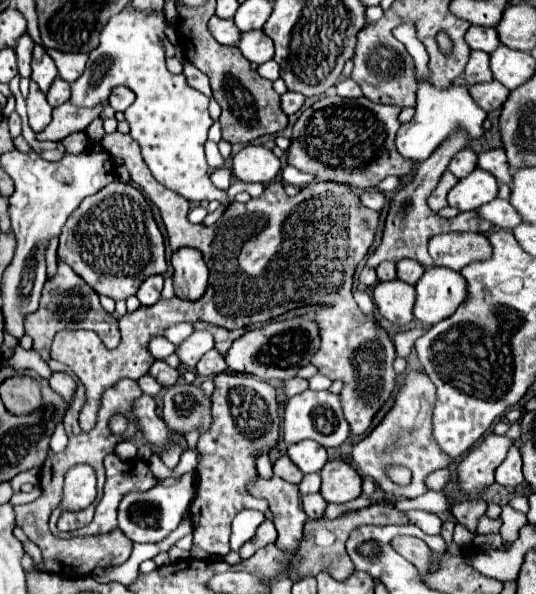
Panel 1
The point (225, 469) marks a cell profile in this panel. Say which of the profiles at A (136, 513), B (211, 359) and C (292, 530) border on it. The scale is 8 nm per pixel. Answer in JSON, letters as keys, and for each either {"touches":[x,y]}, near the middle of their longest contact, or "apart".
{"A":{"touches":[194,490]},"B":{"touches":[219,372]},"C":{"touches":[258,496]}}

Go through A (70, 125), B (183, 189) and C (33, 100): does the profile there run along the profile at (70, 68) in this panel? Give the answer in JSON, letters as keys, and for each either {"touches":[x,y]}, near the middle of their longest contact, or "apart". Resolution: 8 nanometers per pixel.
{"A":"apart","B":{"touches":[83,69]},"C":"apart"}

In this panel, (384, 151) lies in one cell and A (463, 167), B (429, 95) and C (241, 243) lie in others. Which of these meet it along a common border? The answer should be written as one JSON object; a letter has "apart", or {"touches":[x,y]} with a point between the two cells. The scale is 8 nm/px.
{"A":"apart","B":{"touches":[398,150]},"C":{"touches":[336,182]}}

